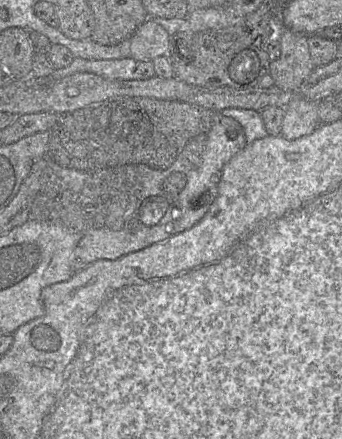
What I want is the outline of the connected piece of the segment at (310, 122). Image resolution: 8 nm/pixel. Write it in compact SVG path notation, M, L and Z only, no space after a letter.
M295 96L285 107L281 135L287 140L296 140L311 134L320 125L318 103Z

